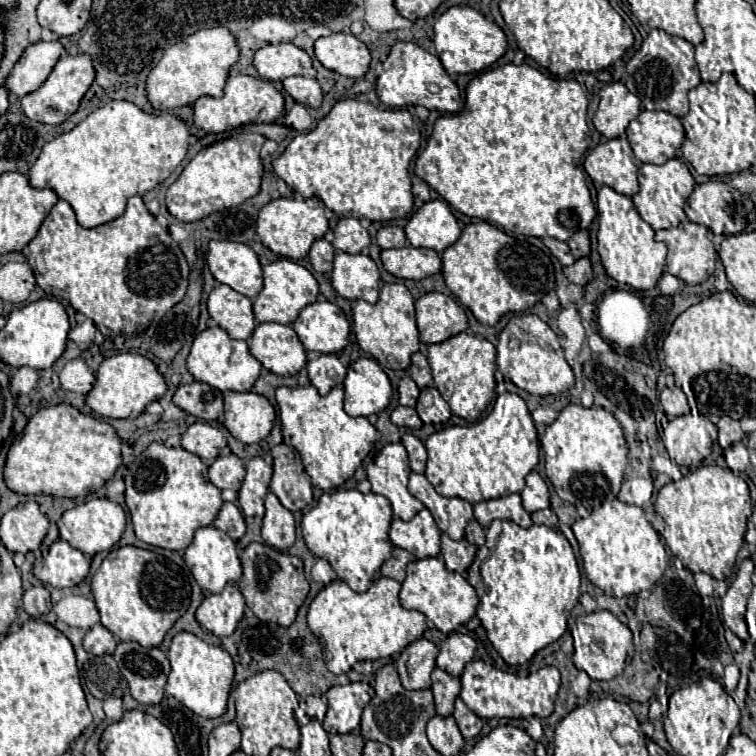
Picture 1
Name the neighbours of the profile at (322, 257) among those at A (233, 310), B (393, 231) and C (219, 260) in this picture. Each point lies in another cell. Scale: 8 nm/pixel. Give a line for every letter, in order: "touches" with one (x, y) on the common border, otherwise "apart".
A: apart
B: apart
C: apart

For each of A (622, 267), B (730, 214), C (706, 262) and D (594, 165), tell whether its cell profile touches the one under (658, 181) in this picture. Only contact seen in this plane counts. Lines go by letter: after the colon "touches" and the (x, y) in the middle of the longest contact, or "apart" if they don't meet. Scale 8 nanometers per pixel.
A: touches (640, 215)
B: touches (686, 201)
C: touches (672, 227)
D: touches (637, 181)

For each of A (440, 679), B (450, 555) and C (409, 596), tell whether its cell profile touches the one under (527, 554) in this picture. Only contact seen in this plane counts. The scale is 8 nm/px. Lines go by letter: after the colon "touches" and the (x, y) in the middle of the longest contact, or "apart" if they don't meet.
A: apart
B: touches (471, 562)
C: touches (476, 593)

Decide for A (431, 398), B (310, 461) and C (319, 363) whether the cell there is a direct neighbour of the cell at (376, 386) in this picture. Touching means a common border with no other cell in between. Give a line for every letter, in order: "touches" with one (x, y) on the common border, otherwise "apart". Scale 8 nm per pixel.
A: apart
B: touches (344, 409)
C: touches (345, 376)

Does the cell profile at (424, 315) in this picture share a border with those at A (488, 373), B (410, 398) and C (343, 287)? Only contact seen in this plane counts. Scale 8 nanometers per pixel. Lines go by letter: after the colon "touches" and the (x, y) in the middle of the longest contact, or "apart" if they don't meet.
A: touches (448, 338)
B: apart
C: apart

